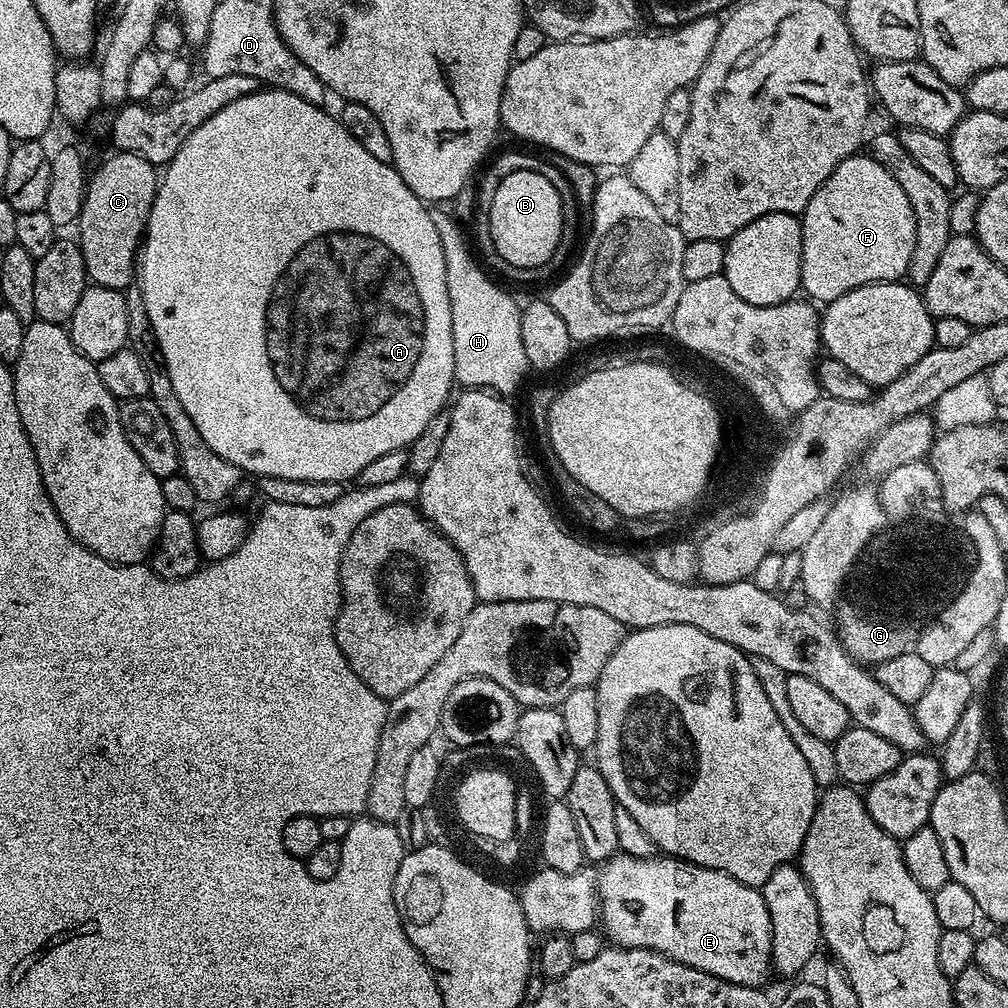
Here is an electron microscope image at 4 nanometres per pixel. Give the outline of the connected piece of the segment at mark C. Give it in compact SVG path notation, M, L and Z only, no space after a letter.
M119 150L111 153L105 164L100 164L89 175L88 190L84 193L82 210L78 221L80 238L78 245L85 262L87 279L92 284L101 284L103 288L127 289L133 283L134 273L138 268L138 253L142 248L144 233L148 226L148 215L156 197L158 183L157 165L151 164L138 154L130 154Z

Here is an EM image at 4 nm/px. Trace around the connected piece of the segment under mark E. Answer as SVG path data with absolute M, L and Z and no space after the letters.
M617 854L603 861L601 868L604 869L599 869L596 877L598 920L603 935L613 945L654 950L674 962L742 986L760 988L767 982L768 972L773 971L772 927L770 910L766 910L760 888L751 888L749 884L738 882L738 878L730 878L730 874L722 870L690 864L667 854L659 858Z

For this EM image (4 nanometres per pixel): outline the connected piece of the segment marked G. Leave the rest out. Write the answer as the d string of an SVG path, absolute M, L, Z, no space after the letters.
M913 514L907 518L901 519L893 526L885 527L883 532L878 532L871 542L864 547L864 551L859 560L852 565L851 573L842 589L842 599L835 605L836 624L834 631L840 638L840 644L858 663L865 666L875 666L882 662L890 662L890 658L898 658L898 654L915 649L916 640L920 636L921 630L928 627L937 616L943 612L944 607L953 600L964 588L964 583L968 581L968 573L974 563L973 553L970 551L970 545L961 529L956 528L948 520L943 520L940 516L928 516L925 520L919 520L919 515Z

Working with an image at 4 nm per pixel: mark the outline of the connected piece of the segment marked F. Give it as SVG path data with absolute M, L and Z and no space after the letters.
M857 154L846 158L818 186L814 198L804 207L800 216L802 226L802 270L800 286L809 301L821 300L827 306L833 300L842 298L855 288L867 284L900 282L907 277L910 254L914 254L914 210L910 210L910 198L902 191L902 186L894 182L890 170L882 166L874 157Z

